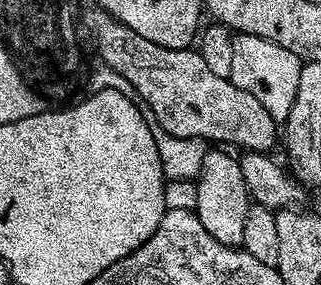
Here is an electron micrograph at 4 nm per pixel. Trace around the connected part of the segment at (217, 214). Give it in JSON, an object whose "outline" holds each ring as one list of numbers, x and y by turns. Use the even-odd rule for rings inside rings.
{"outline":[[209,149,202,157,202,169,194,180,196,186,196,216,202,221,202,229,227,247,240,247,244,242,242,229,246,229,246,213,250,196,246,189,246,177,242,177,239,158,224,149],[225,151,225,152,224,152]]}

